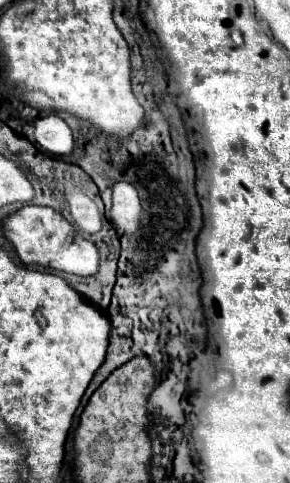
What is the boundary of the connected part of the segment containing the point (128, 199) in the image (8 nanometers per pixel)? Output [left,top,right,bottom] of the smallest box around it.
[111,182,141,234]

